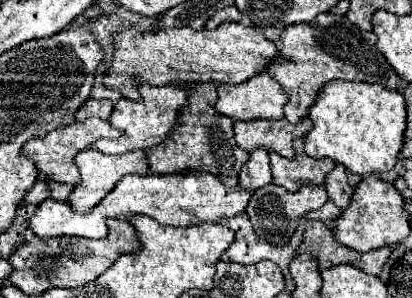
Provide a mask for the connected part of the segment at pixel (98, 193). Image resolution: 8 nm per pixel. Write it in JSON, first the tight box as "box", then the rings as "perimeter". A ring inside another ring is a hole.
{"box":[69,149,147,211],"perimeter":[[[95,149],[89,151],[81,151],[79,155],[75,155],[75,165],[79,167],[81,173],[81,183],[73,187],[71,195],[69,195],[69,203],[73,211],[91,211],[91,207],[95,207],[115,185],[121,177],[129,175],[129,173],[137,173],[137,175],[147,175],[147,155],[145,151],[131,151],[131,153],[123,153],[123,155],[105,155],[99,153]]]}

